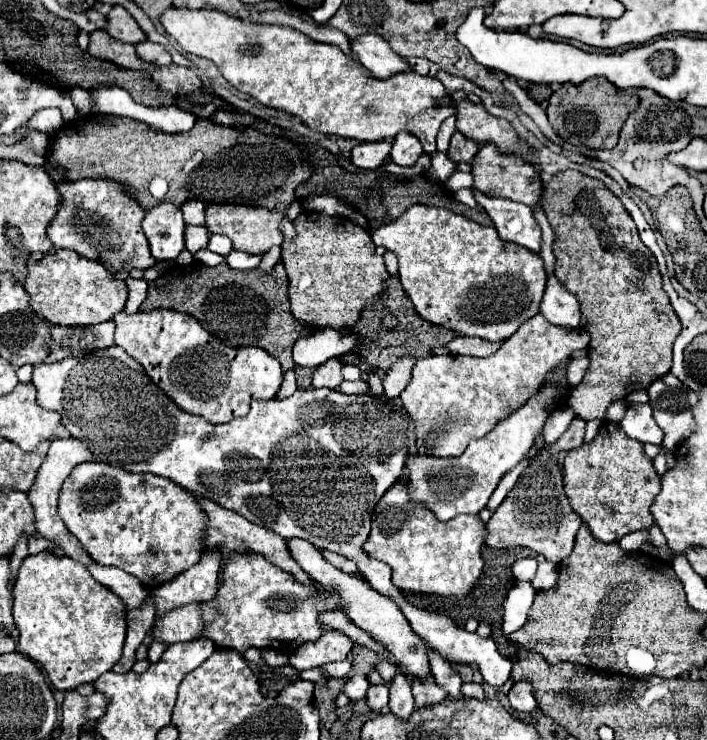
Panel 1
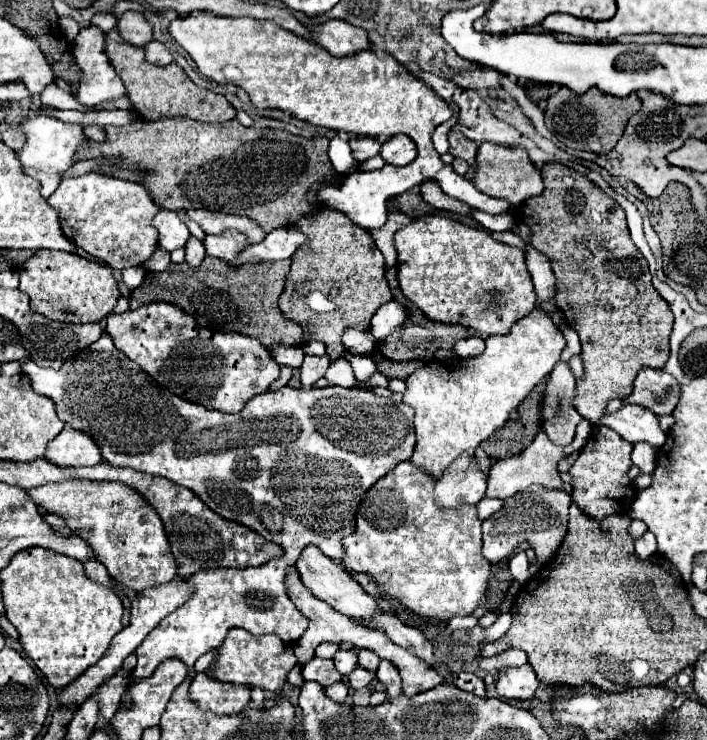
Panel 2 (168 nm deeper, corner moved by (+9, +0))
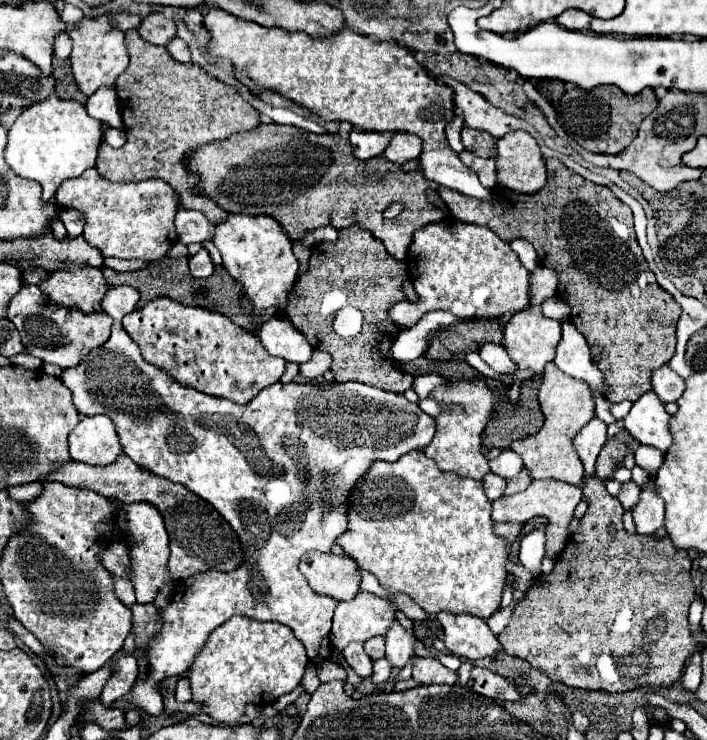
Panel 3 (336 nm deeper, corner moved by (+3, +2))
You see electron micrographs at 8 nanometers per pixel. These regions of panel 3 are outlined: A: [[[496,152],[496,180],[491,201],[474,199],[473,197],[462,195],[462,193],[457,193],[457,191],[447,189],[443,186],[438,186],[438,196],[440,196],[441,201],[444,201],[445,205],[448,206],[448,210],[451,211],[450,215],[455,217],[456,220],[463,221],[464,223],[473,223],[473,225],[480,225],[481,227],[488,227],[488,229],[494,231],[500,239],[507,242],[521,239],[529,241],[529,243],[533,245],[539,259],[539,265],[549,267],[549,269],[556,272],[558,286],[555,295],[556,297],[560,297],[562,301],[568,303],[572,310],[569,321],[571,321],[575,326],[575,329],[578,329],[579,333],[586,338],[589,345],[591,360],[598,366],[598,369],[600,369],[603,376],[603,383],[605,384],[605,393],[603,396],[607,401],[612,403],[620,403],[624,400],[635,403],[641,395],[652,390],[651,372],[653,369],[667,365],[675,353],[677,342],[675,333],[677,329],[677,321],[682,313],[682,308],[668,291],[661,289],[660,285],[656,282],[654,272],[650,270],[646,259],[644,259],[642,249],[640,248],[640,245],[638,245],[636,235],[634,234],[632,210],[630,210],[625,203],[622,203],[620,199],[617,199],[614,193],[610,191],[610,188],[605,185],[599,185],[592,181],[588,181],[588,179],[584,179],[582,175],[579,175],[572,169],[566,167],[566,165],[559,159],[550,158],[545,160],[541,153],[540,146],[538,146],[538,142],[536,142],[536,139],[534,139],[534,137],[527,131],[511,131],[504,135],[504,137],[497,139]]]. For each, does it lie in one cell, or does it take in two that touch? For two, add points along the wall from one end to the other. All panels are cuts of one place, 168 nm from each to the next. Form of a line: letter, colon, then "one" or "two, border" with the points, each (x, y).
A: two, border (545, 160), (545, 184), (536, 192), (523, 194), (513, 192), (506, 187), (495, 186)

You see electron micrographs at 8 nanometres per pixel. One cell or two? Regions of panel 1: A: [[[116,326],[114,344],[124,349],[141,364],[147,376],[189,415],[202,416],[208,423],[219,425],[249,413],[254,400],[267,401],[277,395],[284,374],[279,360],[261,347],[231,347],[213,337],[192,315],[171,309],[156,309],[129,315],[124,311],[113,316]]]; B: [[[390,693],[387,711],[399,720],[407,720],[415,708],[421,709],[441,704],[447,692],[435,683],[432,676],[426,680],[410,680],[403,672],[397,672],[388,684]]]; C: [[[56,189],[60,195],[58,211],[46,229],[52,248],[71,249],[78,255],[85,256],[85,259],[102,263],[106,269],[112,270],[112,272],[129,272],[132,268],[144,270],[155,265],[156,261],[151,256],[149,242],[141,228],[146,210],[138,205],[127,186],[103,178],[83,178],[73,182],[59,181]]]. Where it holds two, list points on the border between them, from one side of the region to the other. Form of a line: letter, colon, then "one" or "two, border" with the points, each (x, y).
A: one
B: two, border (412, 680), (410, 683), (411, 694), (415, 707)
C: one

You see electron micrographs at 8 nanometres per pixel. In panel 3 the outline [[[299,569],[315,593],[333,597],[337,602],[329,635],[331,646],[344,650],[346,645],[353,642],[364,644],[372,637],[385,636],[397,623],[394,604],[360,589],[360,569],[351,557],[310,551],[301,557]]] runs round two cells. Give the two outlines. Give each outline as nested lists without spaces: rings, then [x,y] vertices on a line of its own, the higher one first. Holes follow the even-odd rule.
[[[310,551],[301,557],[299,569],[315,593],[333,597],[336,602],[350,601],[354,597],[359,596],[359,593],[363,591],[360,589],[361,574],[358,564],[346,555],[334,555],[332,552]]]
[[[361,591],[359,596],[350,601],[337,602],[333,613],[333,626],[329,635],[330,644],[341,650],[353,642],[364,644],[372,637],[385,636],[395,623],[397,623],[397,619],[394,604],[390,603],[388,599]]]

